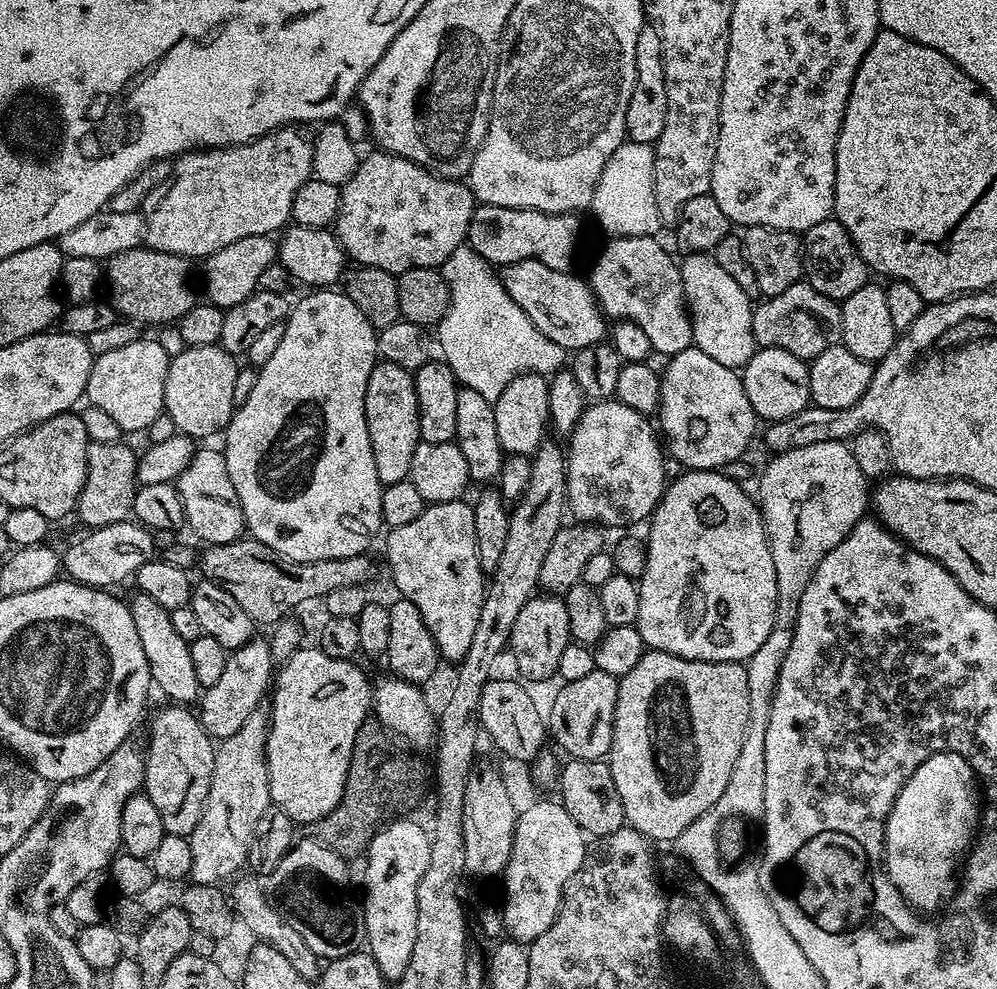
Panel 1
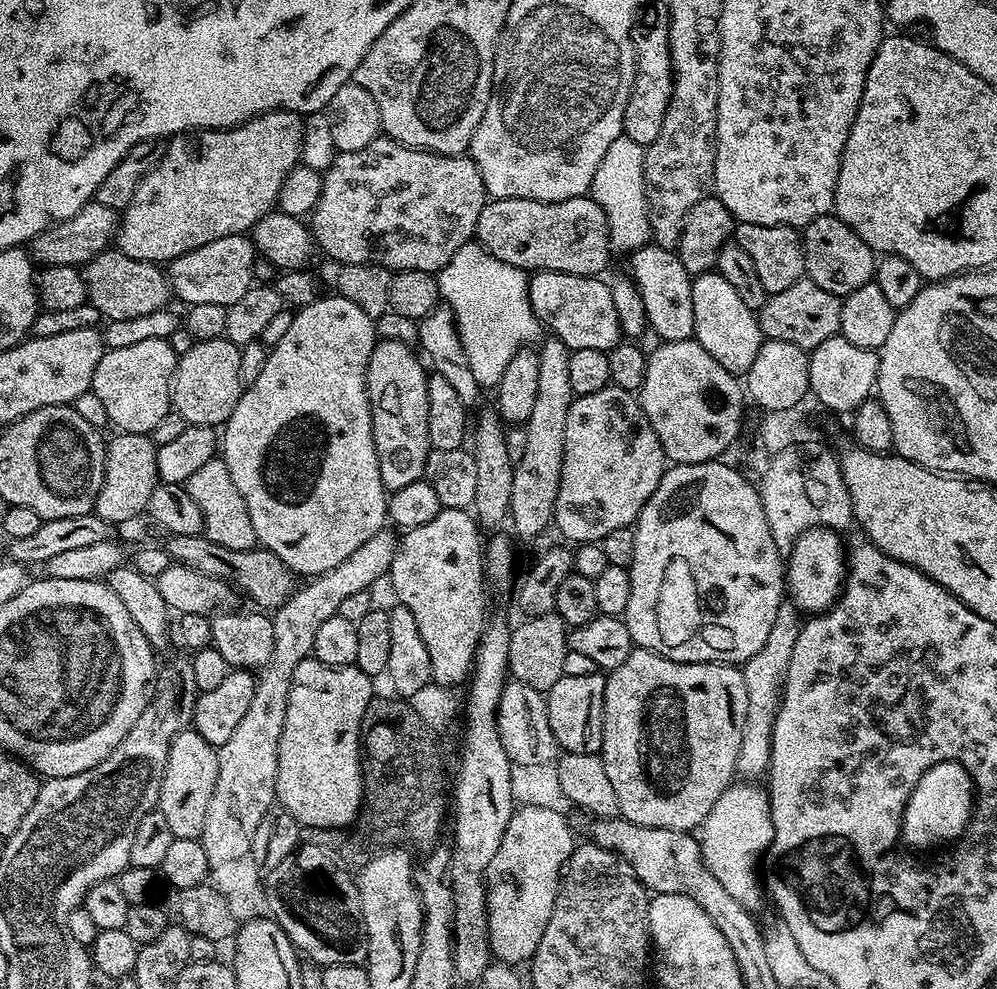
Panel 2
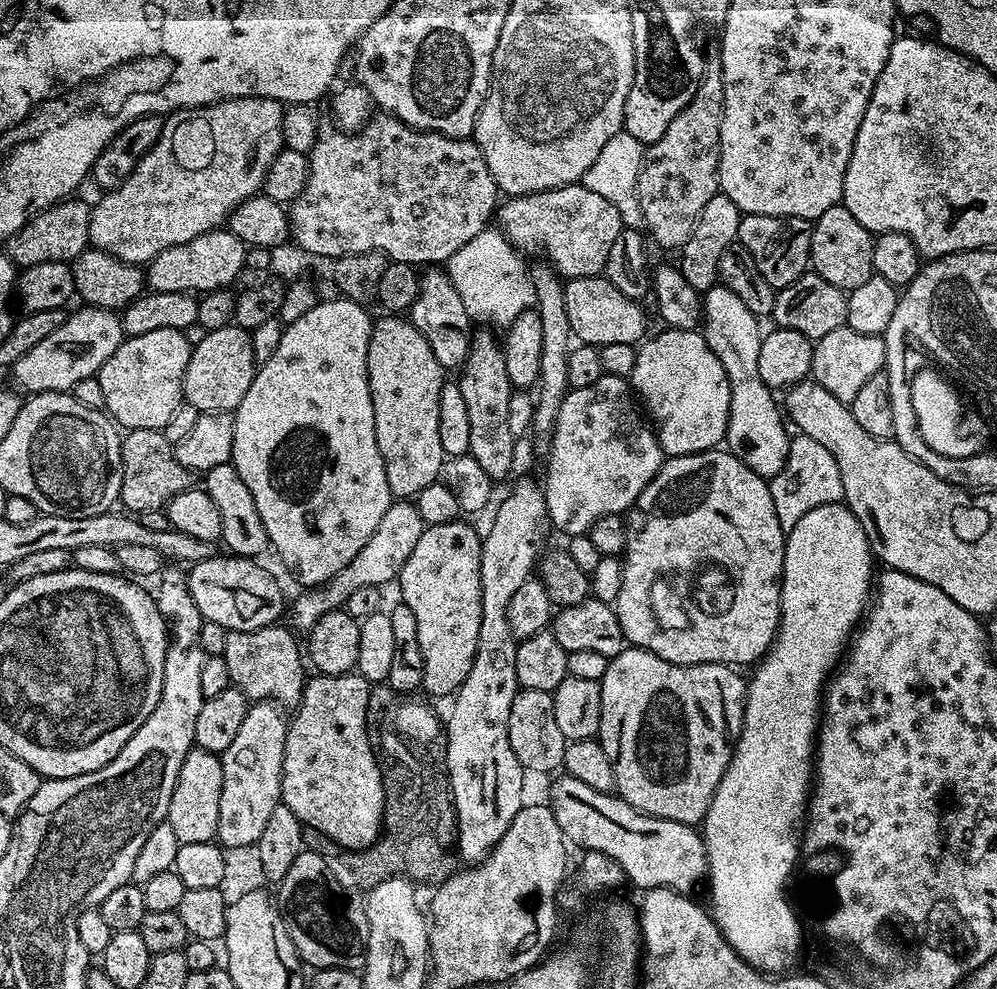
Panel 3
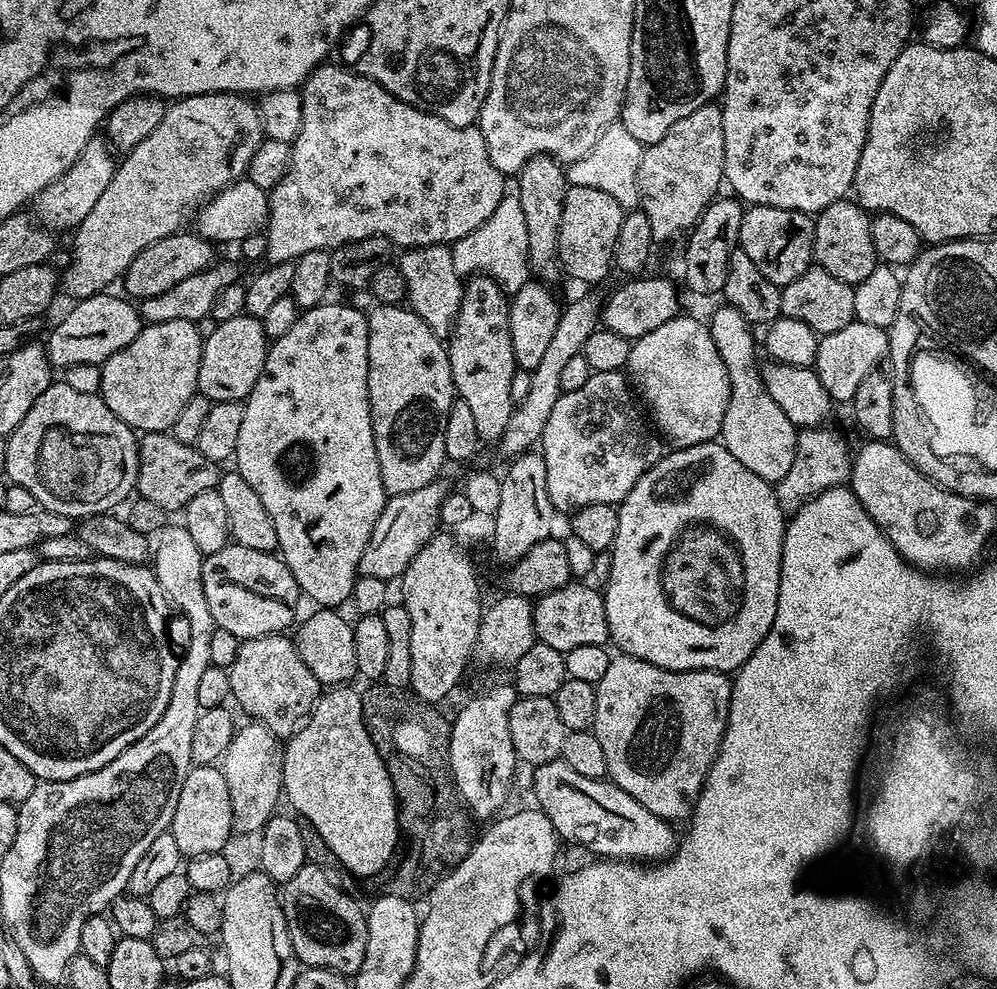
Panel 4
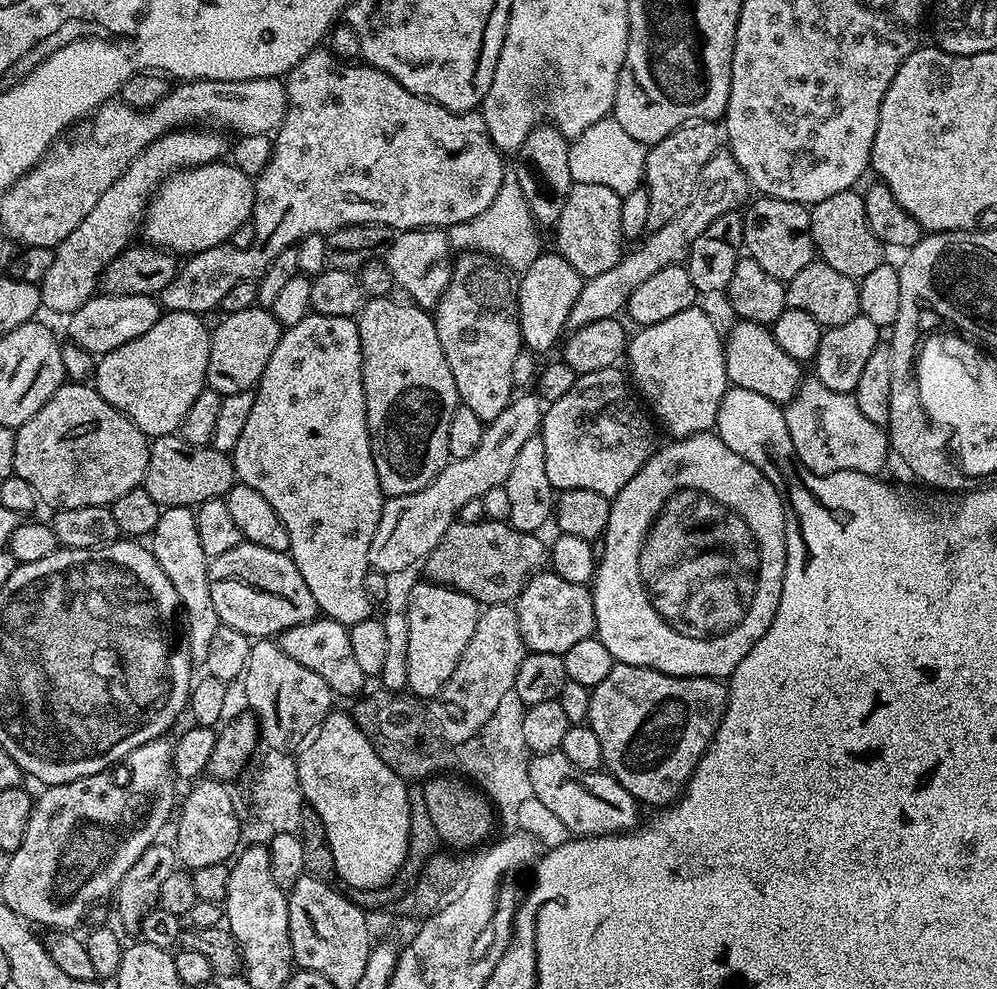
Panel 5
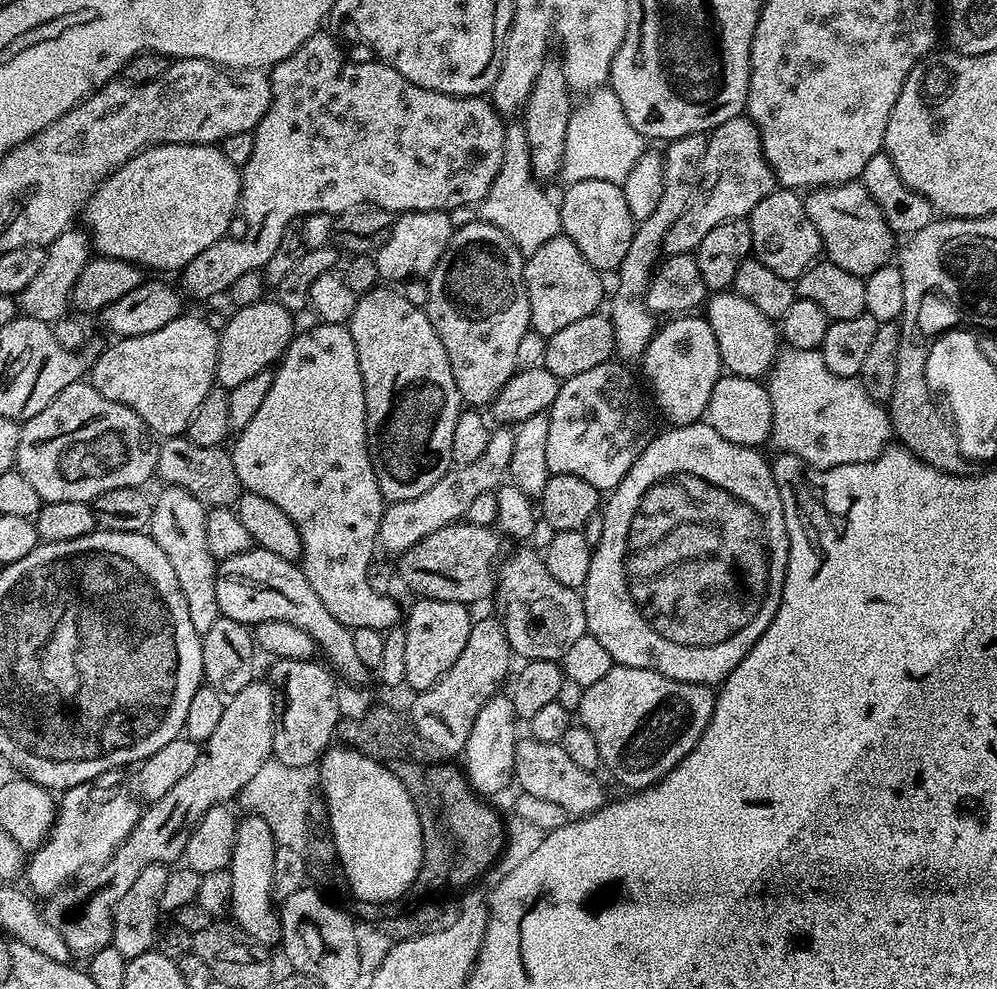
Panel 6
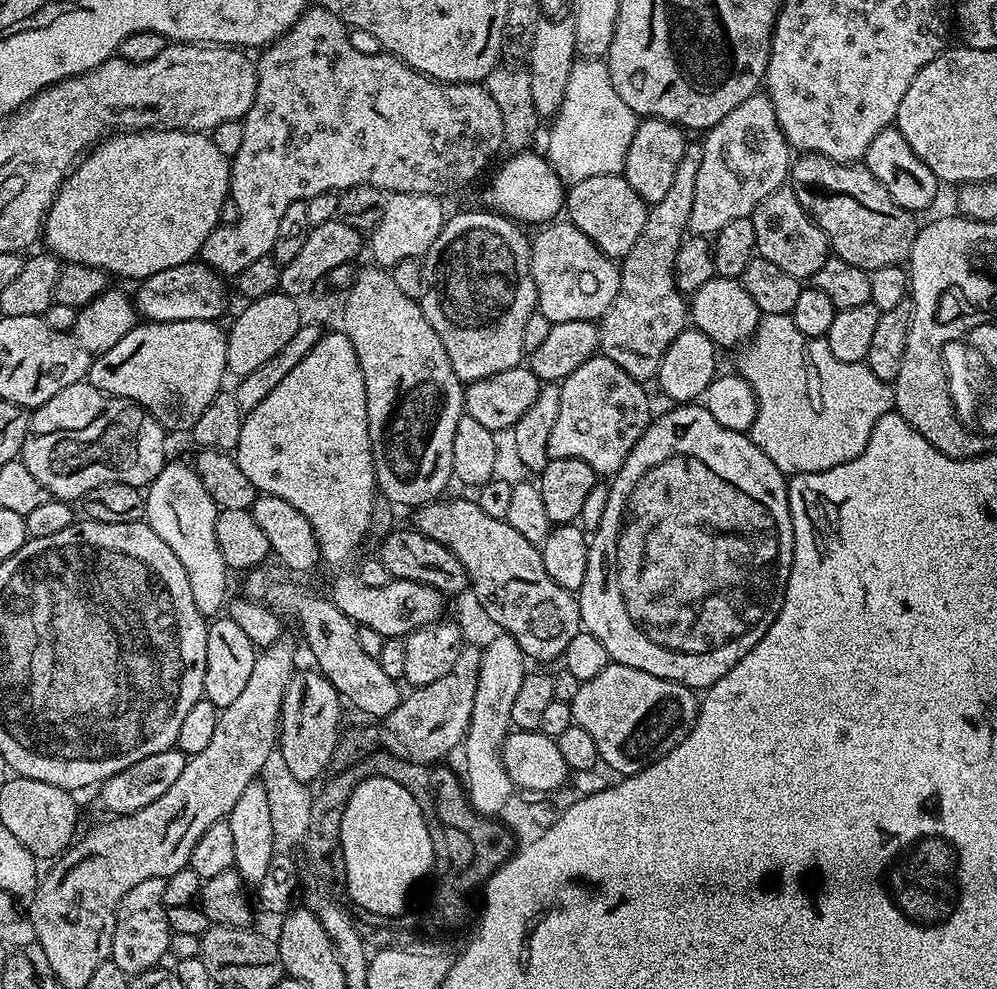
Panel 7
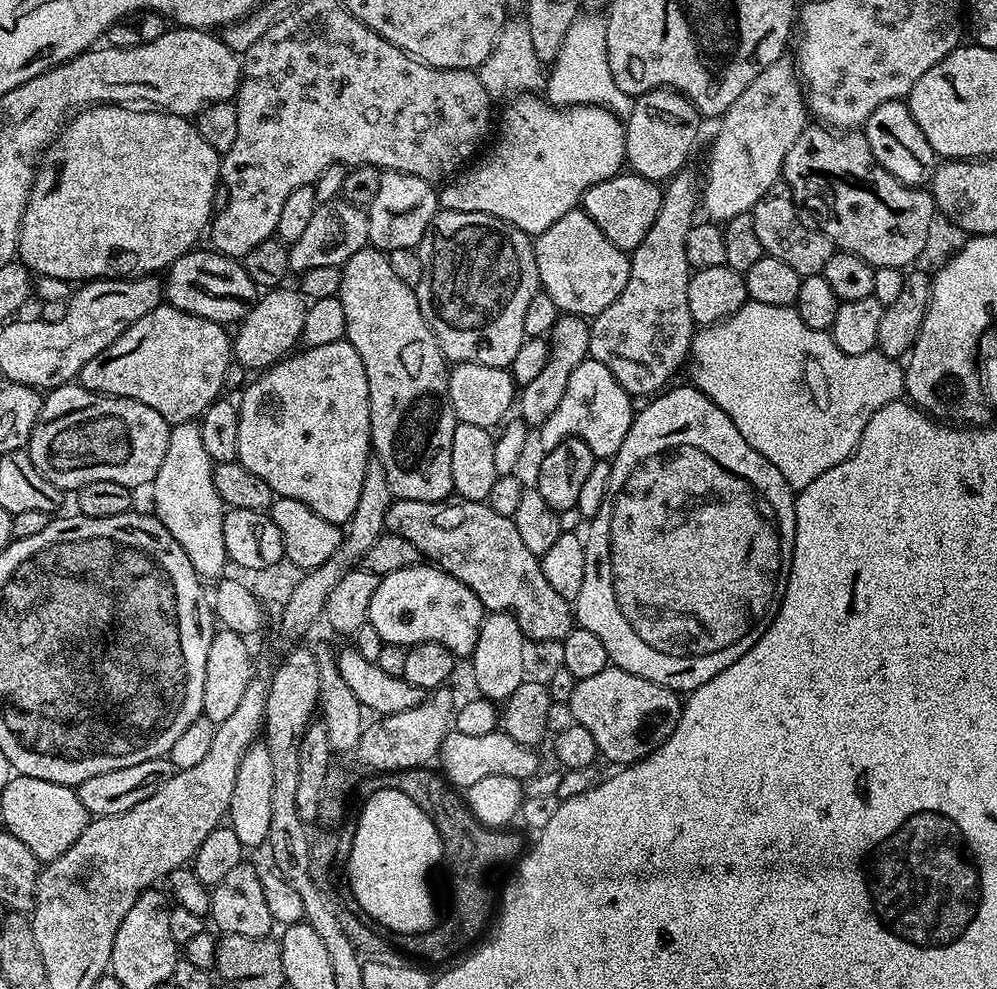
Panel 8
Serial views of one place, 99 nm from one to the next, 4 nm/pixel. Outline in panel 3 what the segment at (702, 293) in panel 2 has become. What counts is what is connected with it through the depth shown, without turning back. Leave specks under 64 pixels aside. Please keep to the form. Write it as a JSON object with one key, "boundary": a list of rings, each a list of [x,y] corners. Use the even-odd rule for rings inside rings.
{"boundary":[[[717,286],[706,293],[706,311],[703,313],[702,316],[702,331],[704,335],[708,338],[708,345],[710,346],[710,350],[716,353],[718,362],[722,362],[722,366],[726,370],[728,381],[732,383],[732,409],[730,410],[730,418],[728,419],[728,434],[726,437],[727,447],[730,449],[731,452],[733,452],[733,454],[740,457],[740,461],[743,464],[748,464],[750,466],[750,470],[754,470],[760,476],[768,478],[776,473],[777,470],[780,469],[780,466],[786,462],[786,458],[788,457],[788,445],[790,443],[790,436],[789,433],[786,434],[784,432],[780,432],[780,416],[782,420],[781,409],[779,412],[778,409],[772,408],[773,393],[765,389],[762,378],[760,376],[757,376],[756,374],[756,350],[758,347],[758,332],[756,336],[756,324],[758,324],[758,317],[754,314],[750,314],[746,310],[746,306],[742,306],[740,304],[740,300],[738,299],[738,297],[732,295],[732,291],[729,288]]]}

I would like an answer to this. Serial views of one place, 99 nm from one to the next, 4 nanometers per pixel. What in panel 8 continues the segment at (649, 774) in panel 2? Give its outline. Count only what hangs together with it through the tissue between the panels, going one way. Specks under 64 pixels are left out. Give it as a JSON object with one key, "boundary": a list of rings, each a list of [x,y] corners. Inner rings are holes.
{"boundary":[[[609,666],[598,670],[591,678],[577,680],[574,694],[570,694],[567,704],[575,723],[586,726],[598,746],[600,756],[608,759],[612,766],[637,764],[646,758],[678,726],[682,700],[677,693],[658,686],[638,674],[626,674],[626,670]]]}

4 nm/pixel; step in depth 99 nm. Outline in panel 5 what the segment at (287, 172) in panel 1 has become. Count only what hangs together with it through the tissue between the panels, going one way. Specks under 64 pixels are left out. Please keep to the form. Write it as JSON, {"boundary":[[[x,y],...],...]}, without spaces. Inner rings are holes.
{"boundary":[[[189,126],[186,128],[177,128],[175,132],[168,132],[164,136],[159,136],[154,142],[150,142],[150,146],[146,146],[146,150],[142,150],[142,154],[138,154],[138,158],[134,158],[134,162],[130,162],[130,166],[126,166],[126,170],[118,178],[118,182],[114,182],[114,186],[110,186],[110,190],[106,190],[106,194],[102,194],[102,198],[98,198],[98,202],[94,202],[94,210],[90,210],[90,214],[86,214],[86,218],[82,218],[82,222],[78,222],[78,226],[74,226],[74,230],[70,230],[70,234],[64,241],[57,244],[53,254],[53,261],[46,274],[38,283],[40,289],[40,303],[45,309],[49,308],[52,312],[64,312],[63,314],[71,314],[77,312],[87,300],[91,300],[97,295],[97,288],[100,282],[102,270],[114,262],[114,258],[118,258],[118,254],[122,254],[124,248],[129,247],[133,243],[134,237],[137,235],[138,226],[144,223],[144,211],[148,209],[148,201],[152,199],[154,193],[159,189],[160,185],[172,175],[182,168],[194,168],[197,164],[214,164],[221,159],[220,156],[229,151],[229,141],[224,141],[219,131],[209,130],[204,126]]]}

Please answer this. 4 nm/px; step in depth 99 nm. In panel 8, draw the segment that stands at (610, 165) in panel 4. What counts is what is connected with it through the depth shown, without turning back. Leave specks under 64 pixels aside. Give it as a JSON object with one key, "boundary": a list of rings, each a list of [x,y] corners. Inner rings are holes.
{"boundary":[[[578,16],[566,32],[562,48],[549,67],[545,97],[553,107],[571,107],[573,104],[597,104],[608,108],[621,118],[627,118],[632,109],[633,97],[618,90],[610,71],[606,52],[606,30],[603,17]]]}

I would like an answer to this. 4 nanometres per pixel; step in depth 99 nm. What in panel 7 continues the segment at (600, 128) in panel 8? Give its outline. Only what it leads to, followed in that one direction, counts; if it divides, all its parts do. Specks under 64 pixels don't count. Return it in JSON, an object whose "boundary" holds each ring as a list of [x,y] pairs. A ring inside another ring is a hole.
{"boundary":[[[520,150],[513,160],[508,160],[496,172],[496,177],[488,184],[484,196],[488,199],[487,207],[495,210],[516,222],[525,225],[543,225],[552,222],[561,215],[566,204],[566,188],[556,176],[547,159],[533,150]]]}

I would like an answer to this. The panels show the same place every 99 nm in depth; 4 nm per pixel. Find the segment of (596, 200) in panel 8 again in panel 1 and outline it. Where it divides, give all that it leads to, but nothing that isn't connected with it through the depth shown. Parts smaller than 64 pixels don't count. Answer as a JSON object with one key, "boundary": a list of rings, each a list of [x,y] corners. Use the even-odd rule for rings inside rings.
{"boundary":[[[480,204],[472,211],[466,243],[493,266],[537,260],[550,266],[550,270],[572,272],[576,247],[580,244],[580,218],[571,212],[539,212]]]}

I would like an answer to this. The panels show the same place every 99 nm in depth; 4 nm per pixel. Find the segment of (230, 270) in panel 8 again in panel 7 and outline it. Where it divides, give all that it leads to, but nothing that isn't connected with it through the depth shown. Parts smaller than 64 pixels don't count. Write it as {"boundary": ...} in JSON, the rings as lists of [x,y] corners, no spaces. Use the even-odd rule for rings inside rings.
{"boundary":[[[193,262],[182,266],[170,266],[170,270],[158,270],[158,274],[150,274],[145,280],[139,281],[137,292],[134,292],[134,303],[137,313],[144,316],[145,321],[153,325],[162,322],[190,322],[191,320],[219,321],[218,318],[228,308],[228,288],[225,277],[203,262]]]}

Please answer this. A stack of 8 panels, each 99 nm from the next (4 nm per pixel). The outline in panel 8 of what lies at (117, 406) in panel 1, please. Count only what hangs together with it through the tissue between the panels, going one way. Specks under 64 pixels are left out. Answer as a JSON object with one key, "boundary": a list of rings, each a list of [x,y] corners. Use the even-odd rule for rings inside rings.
{"boundary":[[[157,310],[146,314],[119,336],[107,352],[98,354],[81,370],[79,383],[91,392],[103,392],[106,396],[125,396],[142,402],[168,420],[169,425],[195,421],[204,409],[211,406],[222,392],[222,378],[230,363],[229,337],[220,336],[221,325],[175,310]]]}

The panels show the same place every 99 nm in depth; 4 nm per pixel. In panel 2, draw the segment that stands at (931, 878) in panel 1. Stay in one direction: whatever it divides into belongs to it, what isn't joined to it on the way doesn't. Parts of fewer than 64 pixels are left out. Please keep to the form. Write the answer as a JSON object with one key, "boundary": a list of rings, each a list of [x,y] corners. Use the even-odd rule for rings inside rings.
{"boundary":[[[953,760],[935,764],[914,786],[900,827],[903,843],[912,848],[932,848],[943,840],[955,842],[969,828],[974,807],[974,785],[966,769]]]}

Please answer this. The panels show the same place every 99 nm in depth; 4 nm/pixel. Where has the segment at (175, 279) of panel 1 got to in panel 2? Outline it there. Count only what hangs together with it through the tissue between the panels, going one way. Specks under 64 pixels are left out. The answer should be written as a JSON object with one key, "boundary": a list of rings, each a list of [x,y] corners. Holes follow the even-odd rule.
{"boundary":[[[117,248],[104,249],[86,264],[82,271],[88,303],[107,321],[121,321],[153,313],[154,310],[167,307],[172,296],[167,275],[155,261],[130,258]]]}

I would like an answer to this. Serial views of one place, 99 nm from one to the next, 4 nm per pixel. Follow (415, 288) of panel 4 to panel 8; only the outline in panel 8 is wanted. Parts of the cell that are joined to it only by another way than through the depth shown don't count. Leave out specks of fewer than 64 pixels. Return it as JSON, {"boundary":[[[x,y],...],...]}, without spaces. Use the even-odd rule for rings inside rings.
{"boundary":[[[381,171],[378,182],[378,194],[374,202],[368,205],[368,243],[371,247],[379,248],[381,252],[395,254],[404,252],[407,248],[415,249],[422,242],[426,230],[432,225],[432,220],[438,211],[438,192],[433,181],[423,180],[414,174],[405,172]]]}

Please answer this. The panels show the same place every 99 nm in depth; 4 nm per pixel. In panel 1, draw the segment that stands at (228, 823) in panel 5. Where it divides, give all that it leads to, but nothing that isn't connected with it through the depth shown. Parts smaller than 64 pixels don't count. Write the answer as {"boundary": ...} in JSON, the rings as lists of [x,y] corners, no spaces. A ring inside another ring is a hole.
{"boundary":[[[184,706],[168,707],[172,708],[158,713],[152,724],[142,792],[154,802],[167,835],[189,837],[194,826],[198,826],[198,818],[202,818],[210,778],[214,774],[216,750],[213,737],[201,726],[195,711],[187,712]]]}

